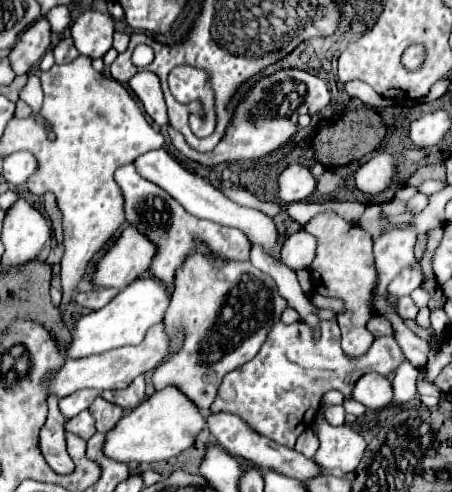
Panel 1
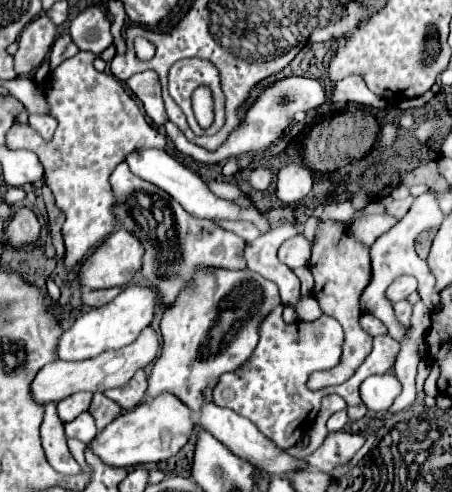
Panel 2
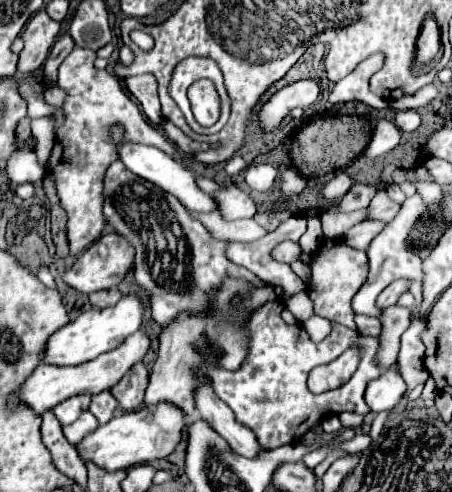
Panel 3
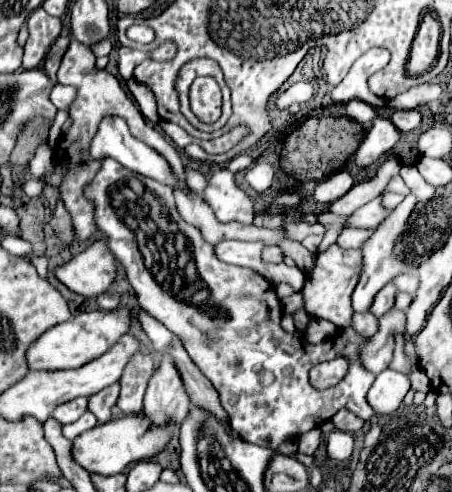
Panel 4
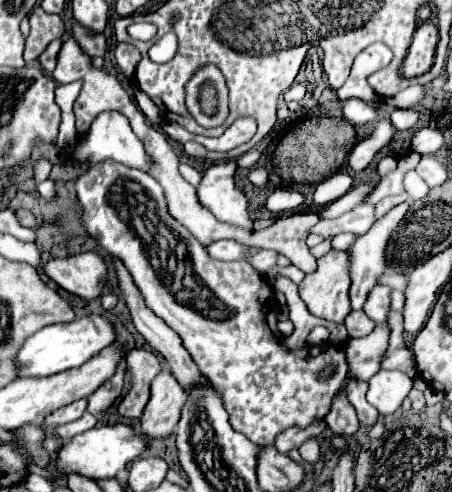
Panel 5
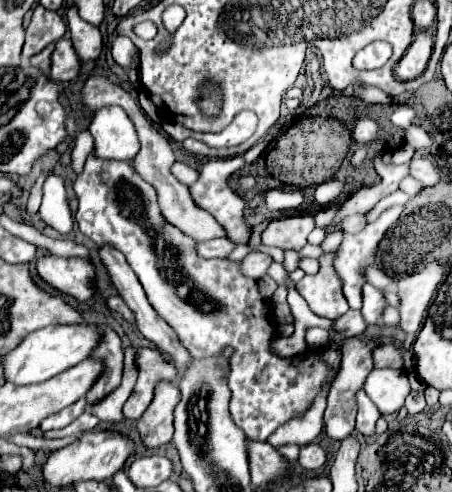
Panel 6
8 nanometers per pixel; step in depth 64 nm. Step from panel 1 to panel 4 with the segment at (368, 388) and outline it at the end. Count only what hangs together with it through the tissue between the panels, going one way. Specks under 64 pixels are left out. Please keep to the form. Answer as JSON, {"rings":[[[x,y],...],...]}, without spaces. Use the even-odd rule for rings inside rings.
{"rings":[[[384,370],[376,376],[374,384],[368,390],[368,404],[376,414],[390,414],[402,404],[409,390],[410,382],[406,374]]]}

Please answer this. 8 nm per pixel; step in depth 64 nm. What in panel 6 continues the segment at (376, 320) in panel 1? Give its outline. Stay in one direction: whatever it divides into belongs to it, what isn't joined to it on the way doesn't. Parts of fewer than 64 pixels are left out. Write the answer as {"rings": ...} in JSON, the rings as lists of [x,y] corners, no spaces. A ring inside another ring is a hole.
{"rings":[[[348,310],[344,316],[340,316],[340,320],[334,322],[334,328],[338,332],[342,332],[346,338],[352,338],[352,336],[364,334],[366,328],[368,328],[368,324],[362,318],[362,312],[360,310]]]}

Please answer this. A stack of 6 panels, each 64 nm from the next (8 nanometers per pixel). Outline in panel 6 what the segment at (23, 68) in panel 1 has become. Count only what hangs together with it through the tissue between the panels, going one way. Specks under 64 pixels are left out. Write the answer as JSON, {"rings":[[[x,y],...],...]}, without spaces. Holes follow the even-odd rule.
{"rings":[[[36,6],[32,12],[30,26],[26,30],[26,44],[22,50],[24,62],[28,62],[34,54],[42,52],[50,42],[56,42],[64,36],[66,24],[56,12],[48,12],[44,6]]]}

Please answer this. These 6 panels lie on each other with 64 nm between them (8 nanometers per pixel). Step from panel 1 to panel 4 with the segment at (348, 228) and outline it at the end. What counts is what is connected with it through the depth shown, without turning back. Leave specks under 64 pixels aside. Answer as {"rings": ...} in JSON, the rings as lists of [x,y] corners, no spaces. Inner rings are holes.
{"rings":[[[332,244],[326,252],[316,256],[316,266],[308,274],[308,280],[302,288],[302,294],[306,300],[306,312],[310,316],[326,318],[334,322],[338,328],[352,326],[350,296],[362,274],[362,264],[358,260],[360,260],[360,250],[344,250],[338,244]],[[334,358],[330,362],[322,362],[310,370],[310,384],[316,390],[326,390],[336,386],[348,372],[348,358]]]}

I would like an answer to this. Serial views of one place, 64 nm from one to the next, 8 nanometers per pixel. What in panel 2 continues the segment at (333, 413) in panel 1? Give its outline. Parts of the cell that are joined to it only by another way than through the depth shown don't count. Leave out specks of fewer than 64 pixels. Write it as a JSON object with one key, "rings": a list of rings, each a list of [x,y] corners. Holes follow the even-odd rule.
{"rings":[[[340,410],[340,412],[334,412],[330,418],[328,418],[328,430],[342,430],[348,422],[348,416],[346,416],[346,410]]]}

